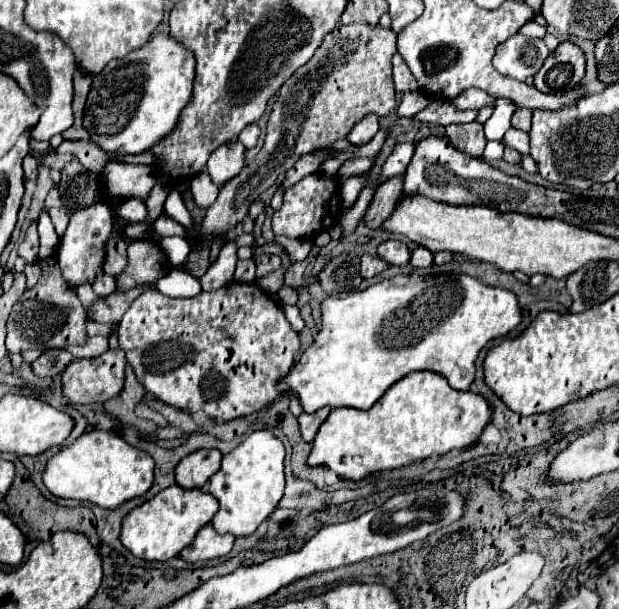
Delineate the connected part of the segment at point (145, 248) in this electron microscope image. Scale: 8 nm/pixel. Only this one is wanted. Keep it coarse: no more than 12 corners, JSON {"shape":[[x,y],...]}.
{"shape":[[135,239],[117,291],[149,285],[171,271],[155,241]]}

